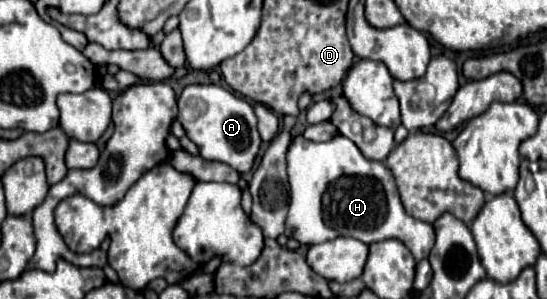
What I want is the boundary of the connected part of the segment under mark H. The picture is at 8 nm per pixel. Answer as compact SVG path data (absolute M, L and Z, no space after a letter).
M296 135L288 149L288 179L290 179L290 209L286 217L286 237L294 237L302 245L324 243L342 235L360 239L362 243L398 239L410 249L416 261L428 257L434 245L434 227L406 213L390 169L386 169L382 161L366 159L360 153L360 149L344 135L336 135L324 143L314 143L304 139L302 135Z

